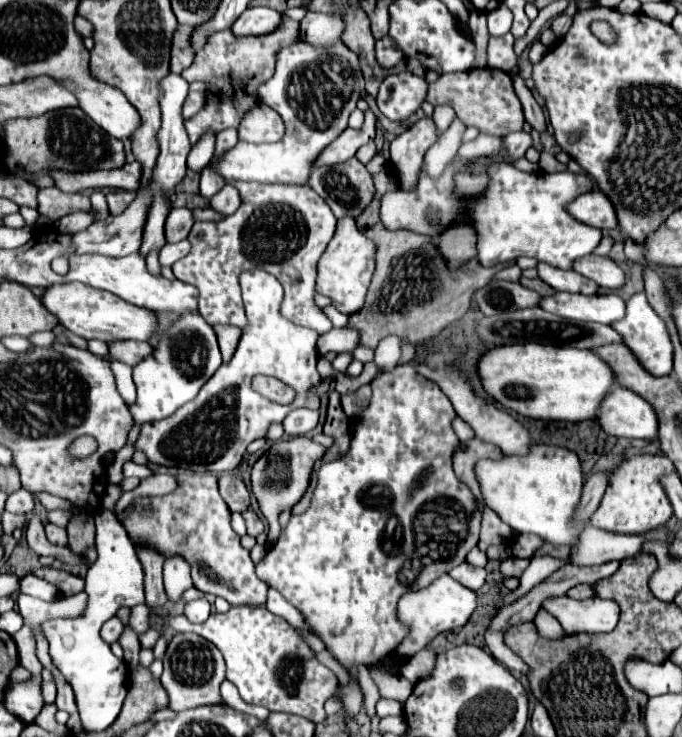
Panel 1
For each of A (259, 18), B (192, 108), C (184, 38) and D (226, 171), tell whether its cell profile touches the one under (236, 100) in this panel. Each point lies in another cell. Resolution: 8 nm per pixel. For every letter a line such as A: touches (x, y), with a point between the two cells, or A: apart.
A: touches (257, 35)
B: touches (200, 110)
C: touches (190, 64)
D: touches (275, 63)

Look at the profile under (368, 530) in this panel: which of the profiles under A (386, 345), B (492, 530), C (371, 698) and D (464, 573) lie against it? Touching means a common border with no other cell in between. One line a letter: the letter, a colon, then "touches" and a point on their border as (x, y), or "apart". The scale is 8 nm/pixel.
A: touches (389, 371)
B: touches (479, 529)
C: touches (359, 682)
D: touches (457, 565)

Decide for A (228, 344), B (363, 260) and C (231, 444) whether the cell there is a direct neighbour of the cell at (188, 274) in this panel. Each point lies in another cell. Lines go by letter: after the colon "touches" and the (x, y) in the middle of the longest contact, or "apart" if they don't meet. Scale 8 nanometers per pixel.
A: touches (228, 323)
B: touches (320, 256)
C: touches (281, 301)

